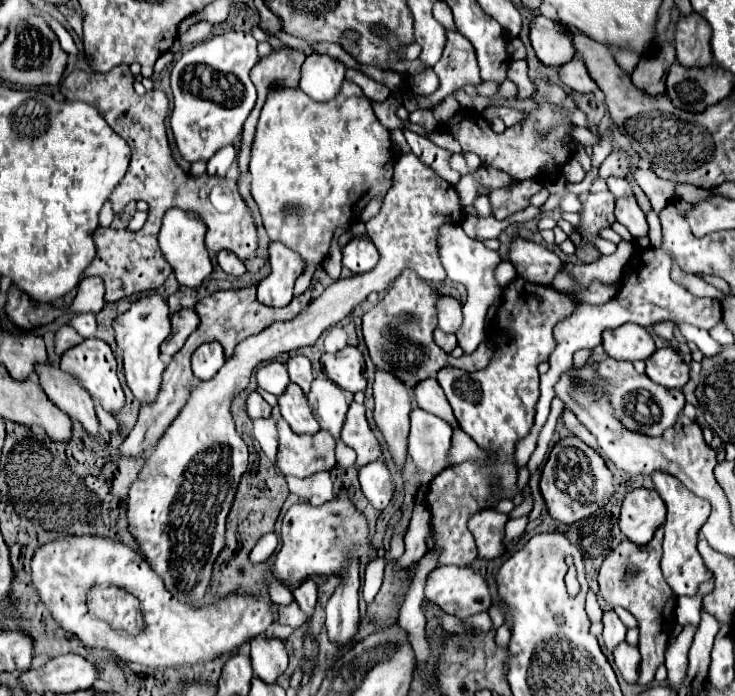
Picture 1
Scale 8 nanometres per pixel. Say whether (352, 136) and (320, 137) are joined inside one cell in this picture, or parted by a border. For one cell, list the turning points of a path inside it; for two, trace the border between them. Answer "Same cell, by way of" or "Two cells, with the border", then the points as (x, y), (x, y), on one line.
Same cell, by way of (336, 136)

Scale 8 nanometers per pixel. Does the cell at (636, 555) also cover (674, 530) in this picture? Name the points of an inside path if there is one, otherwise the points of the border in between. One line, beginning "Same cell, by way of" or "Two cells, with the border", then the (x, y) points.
Two cells, with the border (663, 526), (664, 540), (662, 543), (660, 568), (667, 584), (669, 584), (671, 590), (678, 597)

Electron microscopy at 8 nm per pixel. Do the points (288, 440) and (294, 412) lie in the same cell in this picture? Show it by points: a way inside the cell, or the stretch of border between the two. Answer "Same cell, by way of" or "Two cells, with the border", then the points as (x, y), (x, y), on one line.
Two cells, with the border (281, 417), (283, 417), (286, 420), (286, 423), (291, 427), (291, 430), (293, 430), (295, 434), (313, 435), (319, 432), (320, 429)

